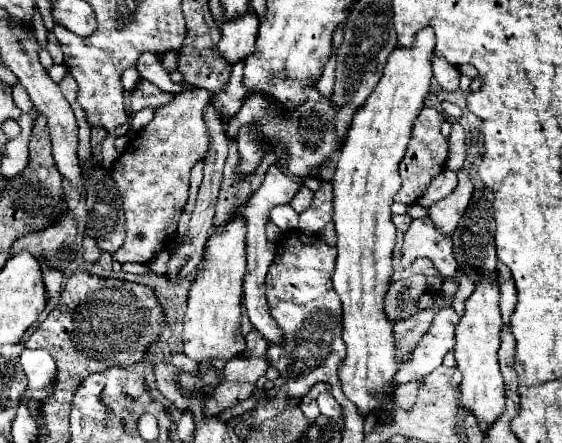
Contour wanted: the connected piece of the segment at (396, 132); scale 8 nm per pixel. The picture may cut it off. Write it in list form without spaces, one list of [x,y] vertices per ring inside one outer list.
[[[424,28],[414,40],[412,48],[396,48],[392,56],[388,58],[384,66],[384,74],[380,78],[380,84],[376,90],[368,96],[366,104],[356,112],[350,130],[346,134],[346,142],[338,154],[336,172],[332,178],[334,188],[334,226],[338,234],[338,258],[336,258],[336,270],[332,274],[334,290],[338,292],[344,308],[344,328],[342,328],[342,340],[346,344],[346,356],[342,364],[338,366],[338,378],[342,382],[342,390],[350,402],[358,406],[358,412],[362,416],[376,416],[378,422],[388,424],[392,420],[392,414],[388,410],[388,404],[394,398],[394,374],[398,372],[398,360],[396,360],[396,340],[392,332],[392,322],[388,320],[384,312],[384,296],[388,292],[388,286],[392,282],[392,250],[396,244],[396,228],[390,220],[390,206],[394,202],[394,194],[400,190],[400,174],[398,164],[402,156],[406,154],[406,144],[410,140],[412,124],[424,106],[424,100],[430,92],[430,80],[432,80],[432,64],[430,56],[434,50],[434,34],[432,30]]]

